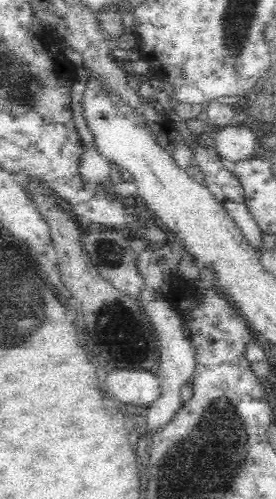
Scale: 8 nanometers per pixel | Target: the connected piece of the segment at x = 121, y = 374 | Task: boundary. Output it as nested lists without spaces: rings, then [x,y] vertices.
[[[115,369],[107,375],[107,389],[127,406],[146,408],[160,394],[160,381],[154,371]]]

